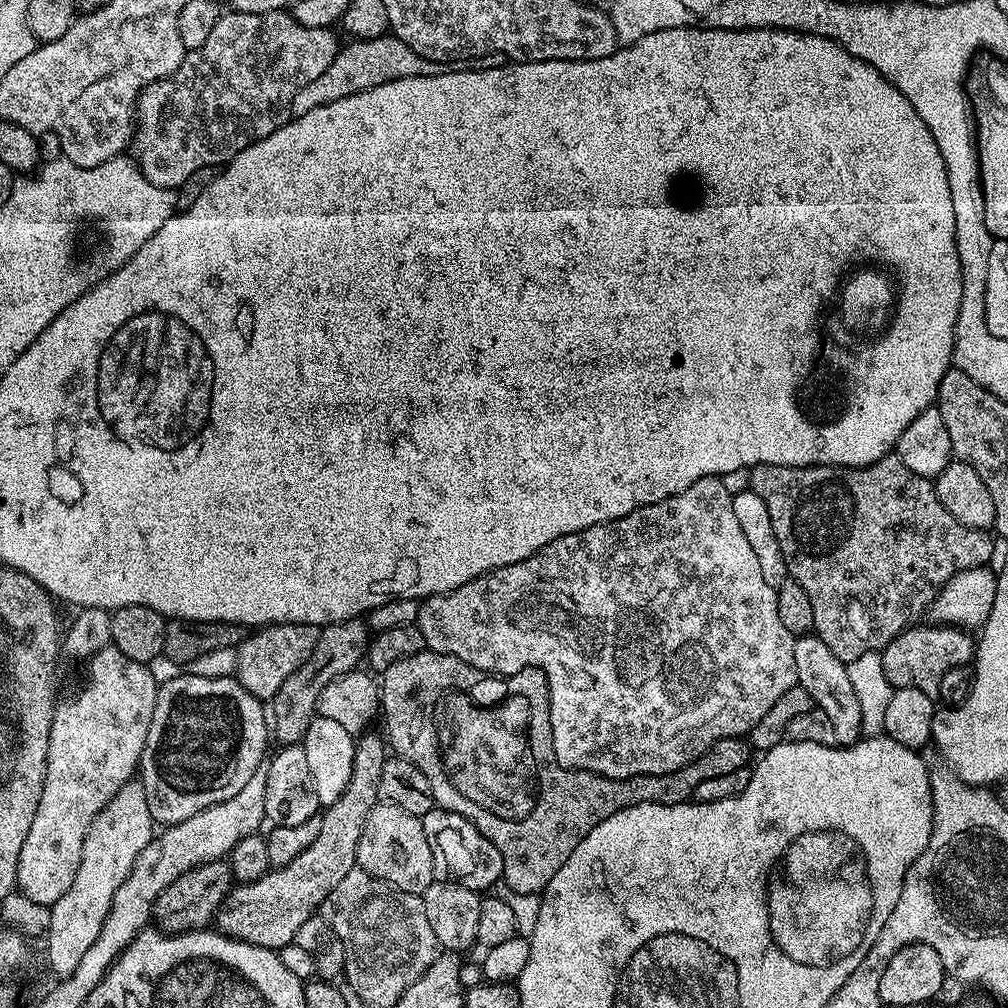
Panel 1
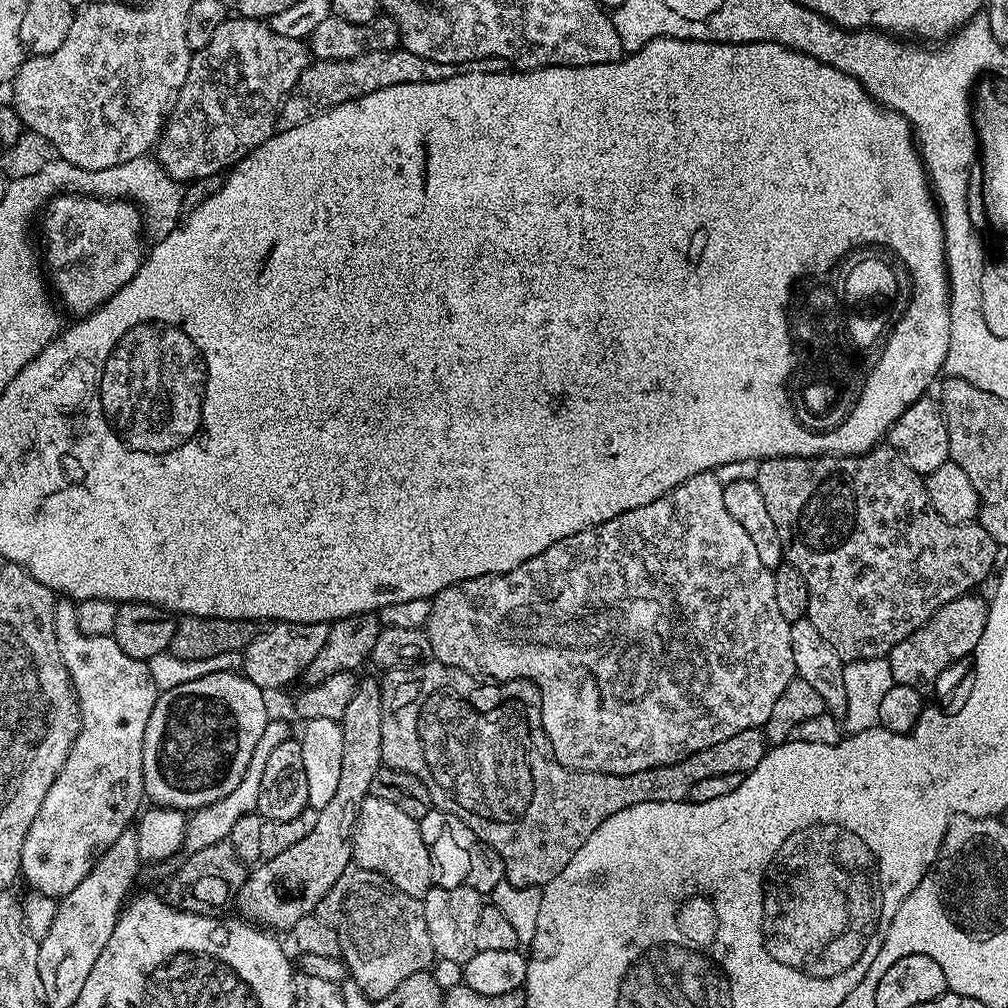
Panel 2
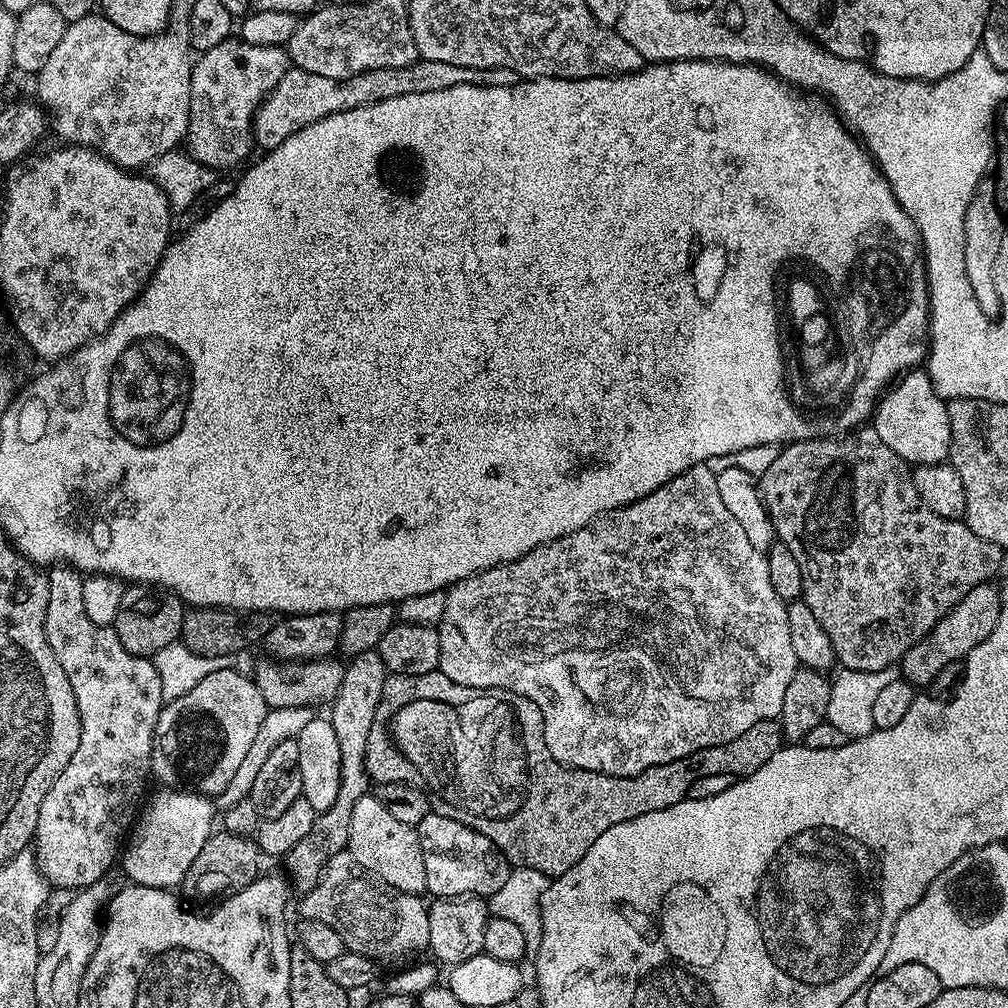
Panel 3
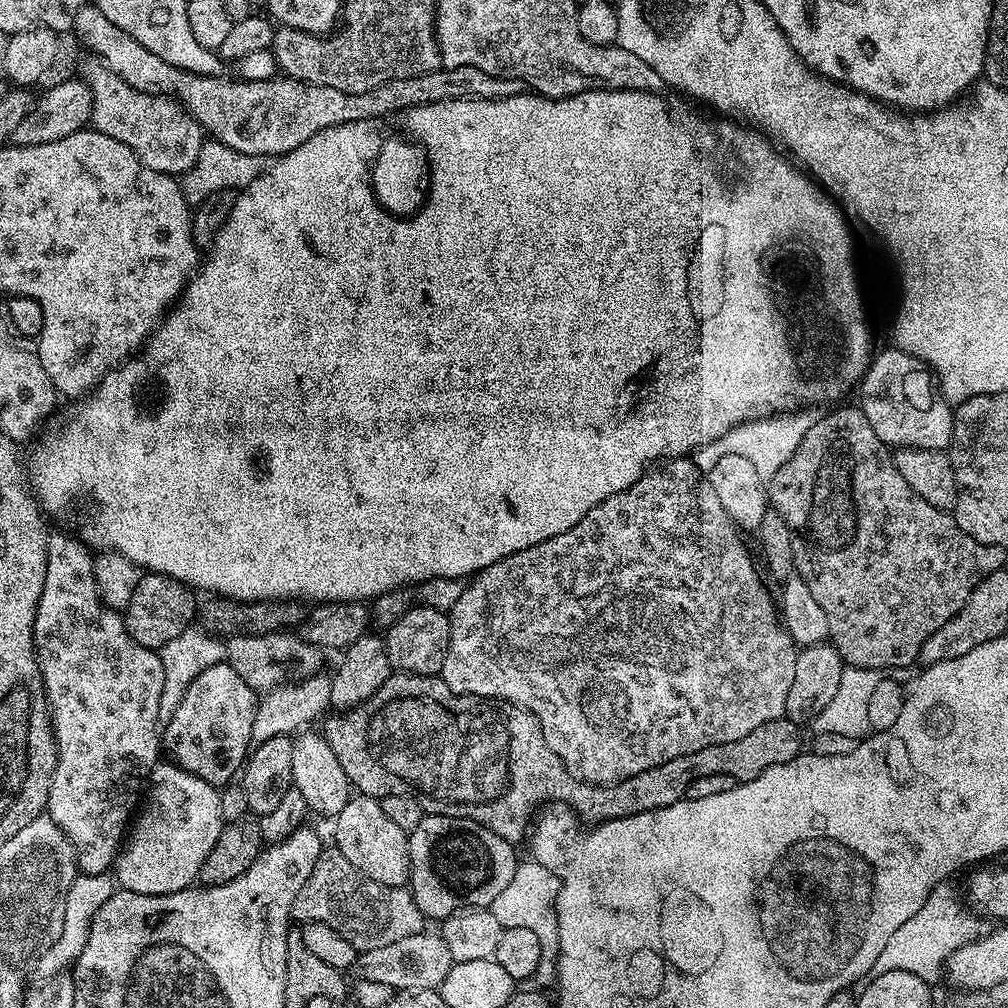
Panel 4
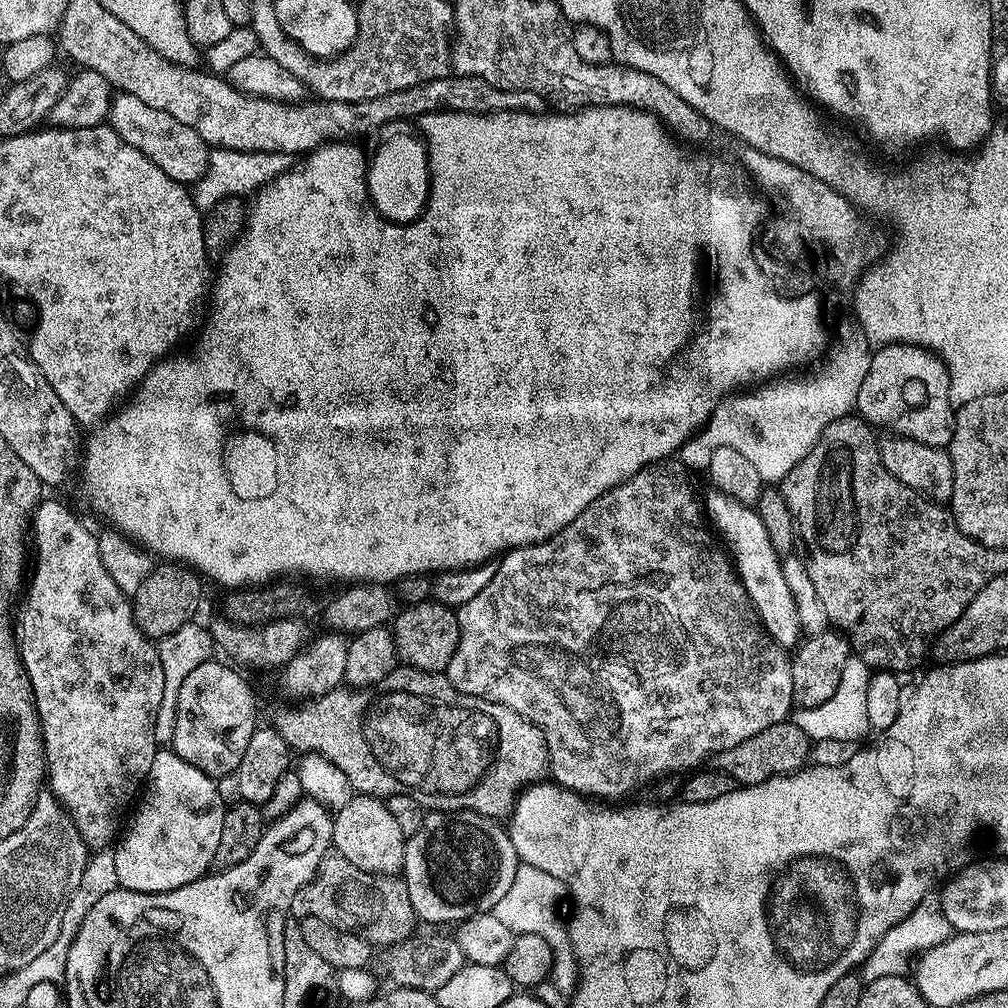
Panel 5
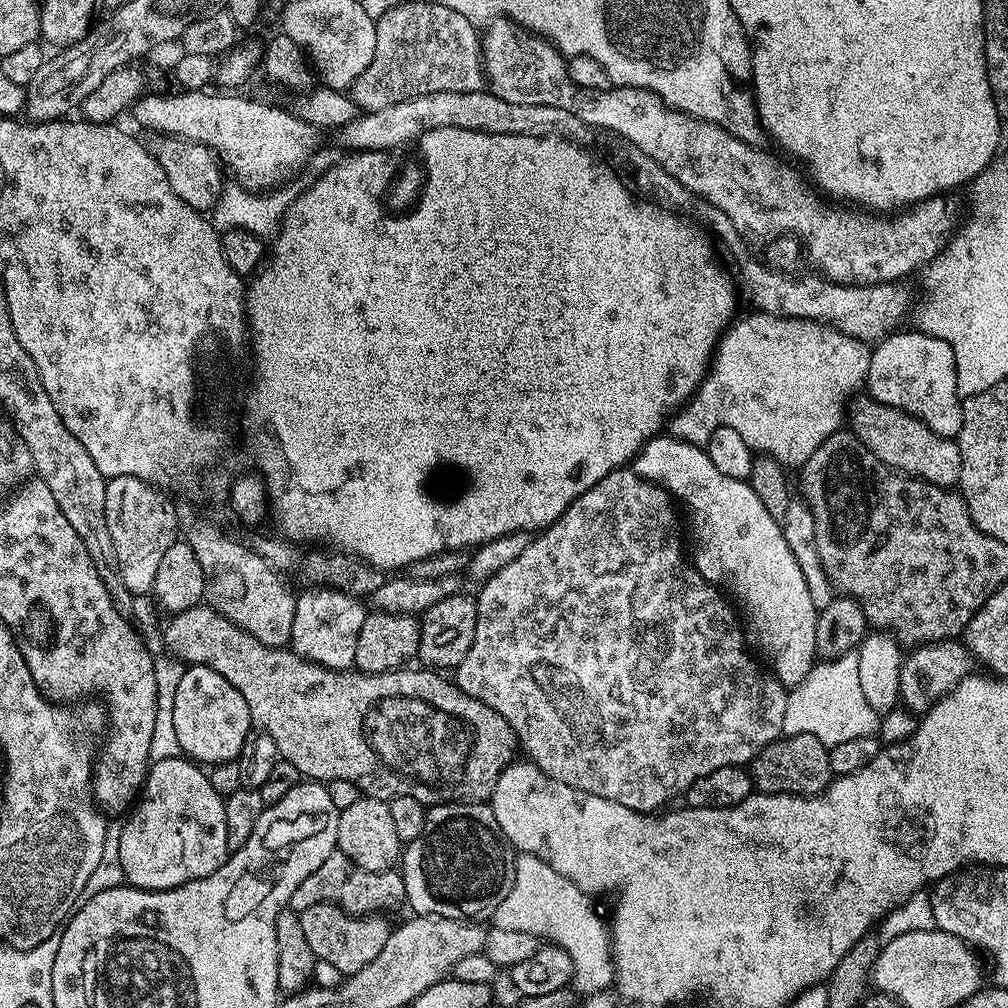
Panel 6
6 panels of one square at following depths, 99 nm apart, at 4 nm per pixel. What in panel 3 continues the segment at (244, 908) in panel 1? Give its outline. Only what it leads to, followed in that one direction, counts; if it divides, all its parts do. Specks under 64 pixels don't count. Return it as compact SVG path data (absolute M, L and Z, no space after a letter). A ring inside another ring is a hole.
M379 651L363 652L347 661L342 674L342 686L338 686L338 694L330 705L334 734L338 734L338 750L342 750L338 798L334 798L334 806L330 806L330 810L317 815L314 826L310 826L310 834L306 834L306 838L302 838L302 842L298 842L298 846L294 846L294 850L290 850L286 857L287 879L295 887L297 884L301 893L309 892L316 885L334 854L347 849L350 838L350 814L354 812L354 802L369 795L366 738L370 738L370 726L374 726L374 714L378 710L378 702L382 698L384 683L389 675Z

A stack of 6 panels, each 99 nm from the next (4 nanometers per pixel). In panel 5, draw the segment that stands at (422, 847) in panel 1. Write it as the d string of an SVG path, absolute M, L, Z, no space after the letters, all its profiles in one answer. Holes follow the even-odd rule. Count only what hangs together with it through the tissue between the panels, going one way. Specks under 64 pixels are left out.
M353 794L346 806L335 809L332 848L346 858L346 862L358 866L358 870L376 872L379 876L397 875L404 866L405 843L402 830L381 797Z

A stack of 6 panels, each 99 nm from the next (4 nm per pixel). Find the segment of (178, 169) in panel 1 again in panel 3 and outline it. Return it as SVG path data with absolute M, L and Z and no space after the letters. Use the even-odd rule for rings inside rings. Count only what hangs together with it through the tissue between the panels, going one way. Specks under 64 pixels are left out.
M239 38L223 40L218 46L199 53L190 78L188 155L213 170L247 161L247 156L254 152L252 119L289 67L288 53L283 47L250 46L250 42Z

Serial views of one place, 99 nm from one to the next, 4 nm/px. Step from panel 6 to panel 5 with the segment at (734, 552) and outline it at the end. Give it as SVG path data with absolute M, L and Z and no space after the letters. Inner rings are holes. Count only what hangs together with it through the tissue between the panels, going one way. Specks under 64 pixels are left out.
M710 491L706 516L712 519L711 527L720 531L724 539L723 547L730 557L736 575L740 577L744 588L748 591L748 598L756 609L756 615L764 626L764 631L771 636L775 644L785 650L792 650L801 643L802 631L798 618L798 606L795 604L794 594L786 584L782 556L774 550L770 542L770 534L766 534L766 526L762 526L762 518L755 507L749 506L727 496L725 492Z

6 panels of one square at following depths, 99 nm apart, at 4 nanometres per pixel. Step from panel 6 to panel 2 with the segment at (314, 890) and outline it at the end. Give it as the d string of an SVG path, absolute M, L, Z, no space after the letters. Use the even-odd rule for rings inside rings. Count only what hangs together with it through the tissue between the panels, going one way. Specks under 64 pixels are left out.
M349 866L330 886L330 894L322 898L316 907L315 915L323 918L338 934L340 956L348 967L350 979L358 982L358 986L368 995L369 1001L375 1002L386 998L390 990L402 986L410 974L418 974L433 967L437 959L434 942L430 942L430 930L426 930L426 914L423 899L398 890L382 874L371 872L359 866Z

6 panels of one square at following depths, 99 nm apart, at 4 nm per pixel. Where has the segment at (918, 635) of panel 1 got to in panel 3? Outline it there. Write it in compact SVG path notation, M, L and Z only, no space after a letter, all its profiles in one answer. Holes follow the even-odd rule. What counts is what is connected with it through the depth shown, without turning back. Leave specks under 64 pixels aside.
M995 583L979 584L954 606L954 610L947 612L940 621L934 625L906 654L899 662L901 677L917 689L924 690L927 684L932 684L951 664L959 665L968 657L970 650L986 638L990 638L990 630L998 626L998 614L1002 610L1000 601L1000 589Z

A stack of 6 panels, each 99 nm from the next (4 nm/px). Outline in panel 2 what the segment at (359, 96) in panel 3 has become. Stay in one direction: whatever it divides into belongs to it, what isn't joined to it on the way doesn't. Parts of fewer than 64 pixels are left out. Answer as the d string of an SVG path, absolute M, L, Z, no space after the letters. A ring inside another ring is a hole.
M397 46L383 52L364 52L358 58L349 60L316 60L309 63L298 78L294 90L280 106L279 123L285 128L293 128L306 122L311 116L330 110L342 102L356 100L359 96L382 90L386 86L398 86L410 82L442 82L442 78L454 78L456 74L502 74L509 71L510 65L502 58L482 58L469 64L443 64L418 58Z

